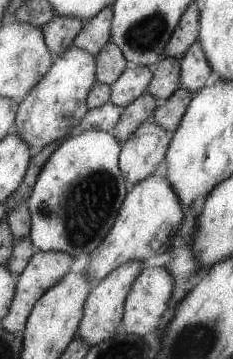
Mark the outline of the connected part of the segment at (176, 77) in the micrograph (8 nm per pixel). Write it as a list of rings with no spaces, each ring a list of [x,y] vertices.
[[[164,56],[154,72],[148,89],[154,97],[167,100],[181,87],[181,60]]]

